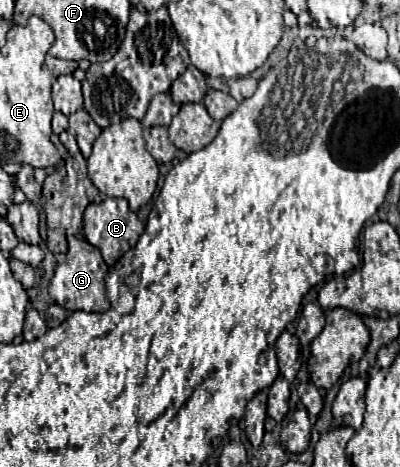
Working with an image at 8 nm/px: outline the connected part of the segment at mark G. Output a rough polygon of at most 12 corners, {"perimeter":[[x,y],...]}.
{"perimeter":[[67,236],[49,296],[65,310],[107,312],[109,266],[87,240]]}

